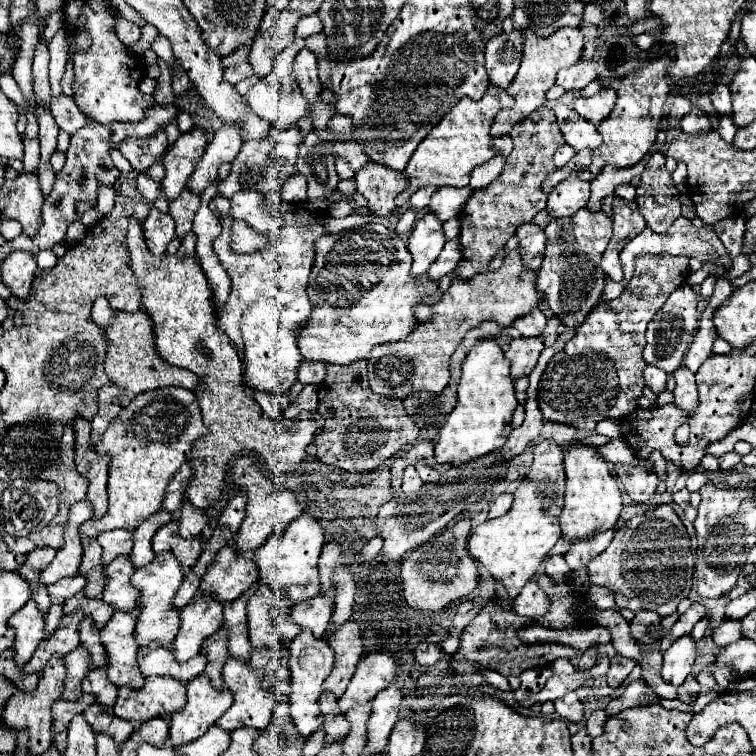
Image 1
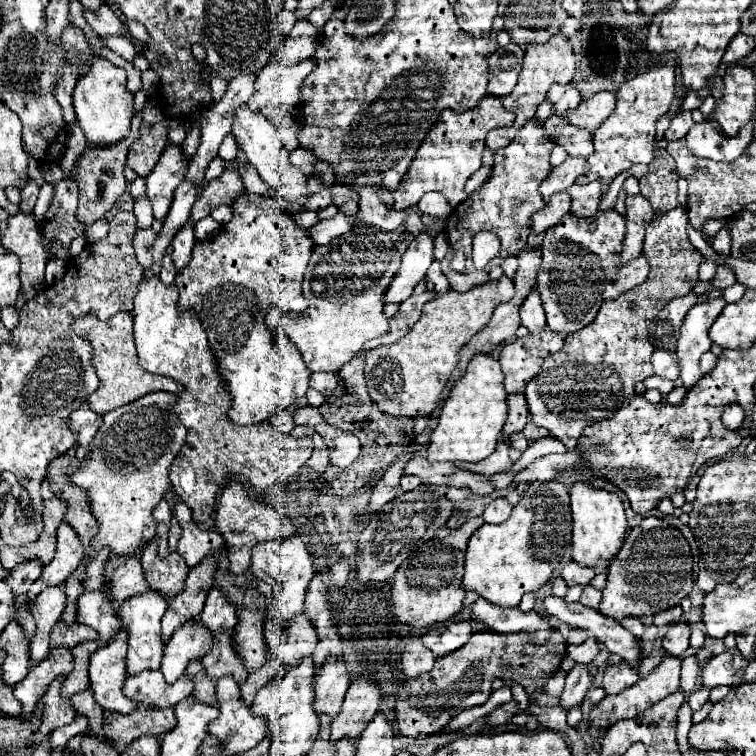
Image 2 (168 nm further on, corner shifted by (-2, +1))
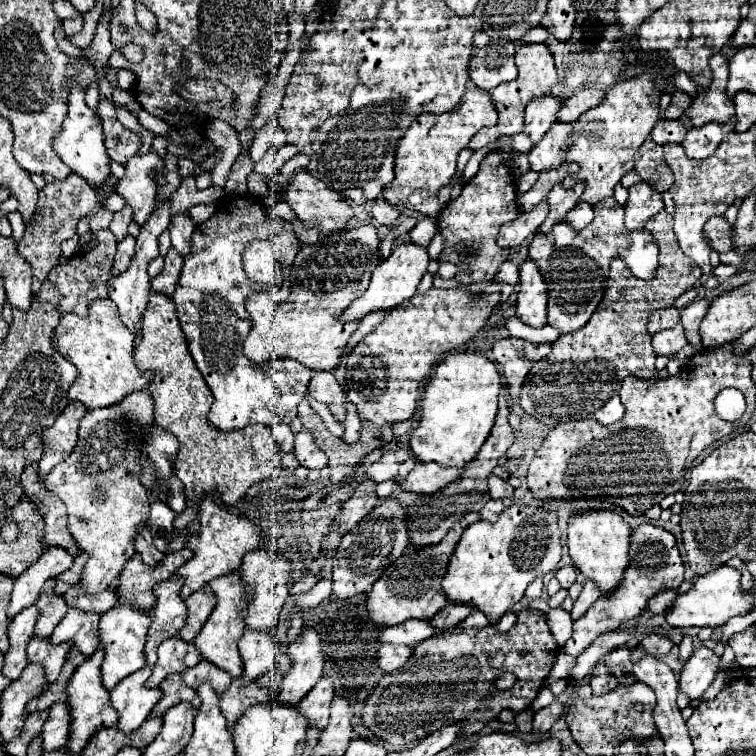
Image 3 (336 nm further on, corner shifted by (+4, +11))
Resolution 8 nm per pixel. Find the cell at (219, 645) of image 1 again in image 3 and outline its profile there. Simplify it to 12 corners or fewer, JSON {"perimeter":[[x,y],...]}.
{"perimeter":[[180,673],[160,683],[164,697],[150,717],[164,715],[168,707],[190,701],[200,705],[196,689],[182,681]]}

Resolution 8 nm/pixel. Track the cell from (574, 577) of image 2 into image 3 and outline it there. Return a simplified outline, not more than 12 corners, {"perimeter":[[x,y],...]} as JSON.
{"perimeter":[[564,565],[556,571],[560,587],[568,589],[576,581],[576,569]]}

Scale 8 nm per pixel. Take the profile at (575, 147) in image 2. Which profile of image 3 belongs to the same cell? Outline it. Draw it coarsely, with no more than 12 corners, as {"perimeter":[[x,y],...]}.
{"perimeter":[[554,123],[530,153],[534,171],[560,167],[570,123]]}

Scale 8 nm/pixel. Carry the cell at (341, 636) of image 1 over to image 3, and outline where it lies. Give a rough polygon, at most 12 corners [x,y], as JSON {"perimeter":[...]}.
{"perimeter":[[330,677],[300,699],[308,725],[324,729],[334,697]]}

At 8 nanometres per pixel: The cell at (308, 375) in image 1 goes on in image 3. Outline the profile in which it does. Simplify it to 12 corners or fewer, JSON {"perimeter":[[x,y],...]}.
{"perimeter":[[314,371],[308,393],[344,421],[342,387],[330,371]]}

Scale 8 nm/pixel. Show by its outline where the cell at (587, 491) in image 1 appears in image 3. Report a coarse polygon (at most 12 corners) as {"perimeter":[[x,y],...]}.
{"perimeter":[[618,511],[568,519],[578,571],[610,593],[628,567],[630,525]]}

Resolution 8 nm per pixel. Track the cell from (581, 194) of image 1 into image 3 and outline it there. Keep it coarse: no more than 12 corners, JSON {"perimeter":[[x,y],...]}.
{"perimeter":[[548,203],[504,223],[498,245],[520,245],[540,229]]}

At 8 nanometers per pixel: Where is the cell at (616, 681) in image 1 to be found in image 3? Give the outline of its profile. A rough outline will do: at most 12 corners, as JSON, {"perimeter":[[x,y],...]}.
{"perimeter":[[604,663],[596,665],[590,685],[596,695],[610,693],[620,683]]}

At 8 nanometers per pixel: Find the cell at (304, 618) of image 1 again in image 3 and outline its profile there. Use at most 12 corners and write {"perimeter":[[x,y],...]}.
{"perimeter":[[244,631],[238,649],[244,661],[242,677],[256,679],[280,659],[270,631]]}

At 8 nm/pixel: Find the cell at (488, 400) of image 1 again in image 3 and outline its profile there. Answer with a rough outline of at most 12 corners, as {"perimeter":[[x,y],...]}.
{"perimeter":[[448,353],[410,433],[416,459],[462,467],[486,441],[500,375]]}

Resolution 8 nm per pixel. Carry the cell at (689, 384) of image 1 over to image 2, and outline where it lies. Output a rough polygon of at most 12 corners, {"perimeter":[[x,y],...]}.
{"perimeter":[[724,299],[694,305],[676,345],[686,389],[702,377],[708,331]]}

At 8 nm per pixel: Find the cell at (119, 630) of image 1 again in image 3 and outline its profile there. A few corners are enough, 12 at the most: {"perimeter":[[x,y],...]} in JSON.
{"perimeter":[[94,651],[66,687],[70,743],[80,753],[96,729],[116,725]]}

